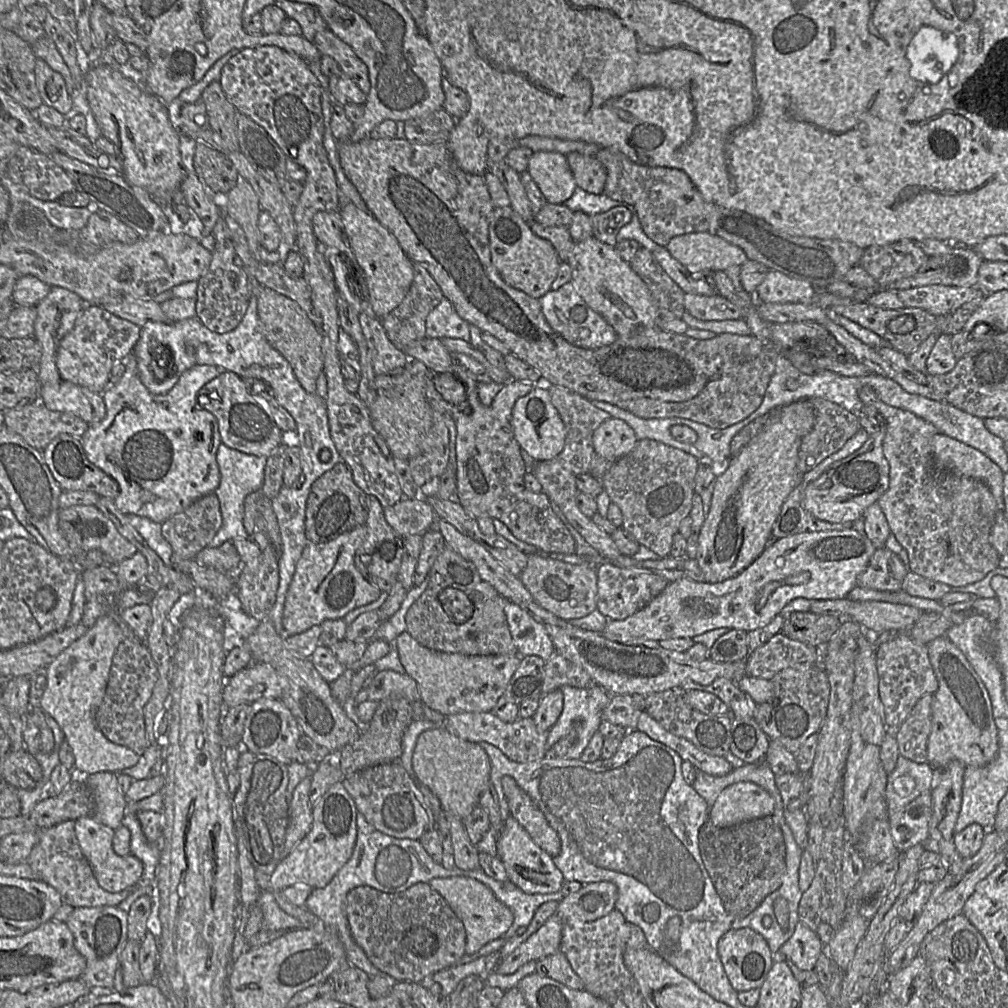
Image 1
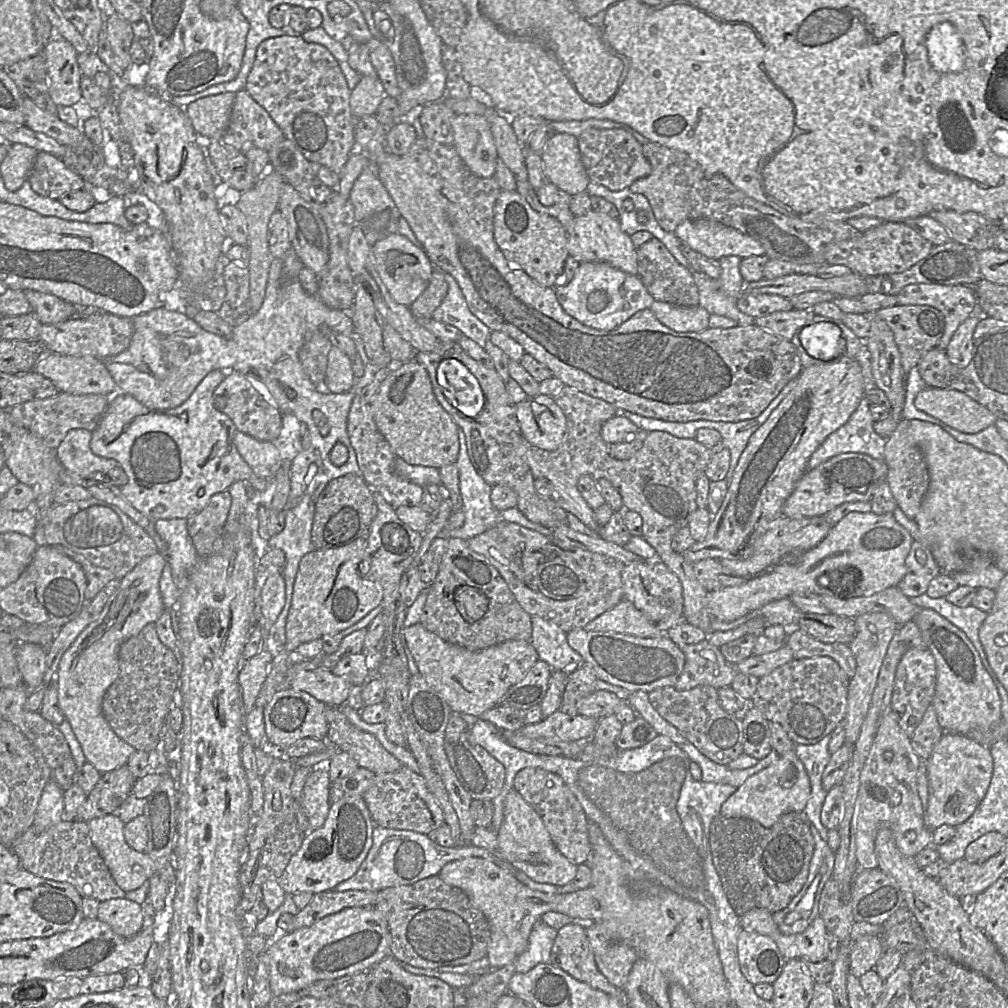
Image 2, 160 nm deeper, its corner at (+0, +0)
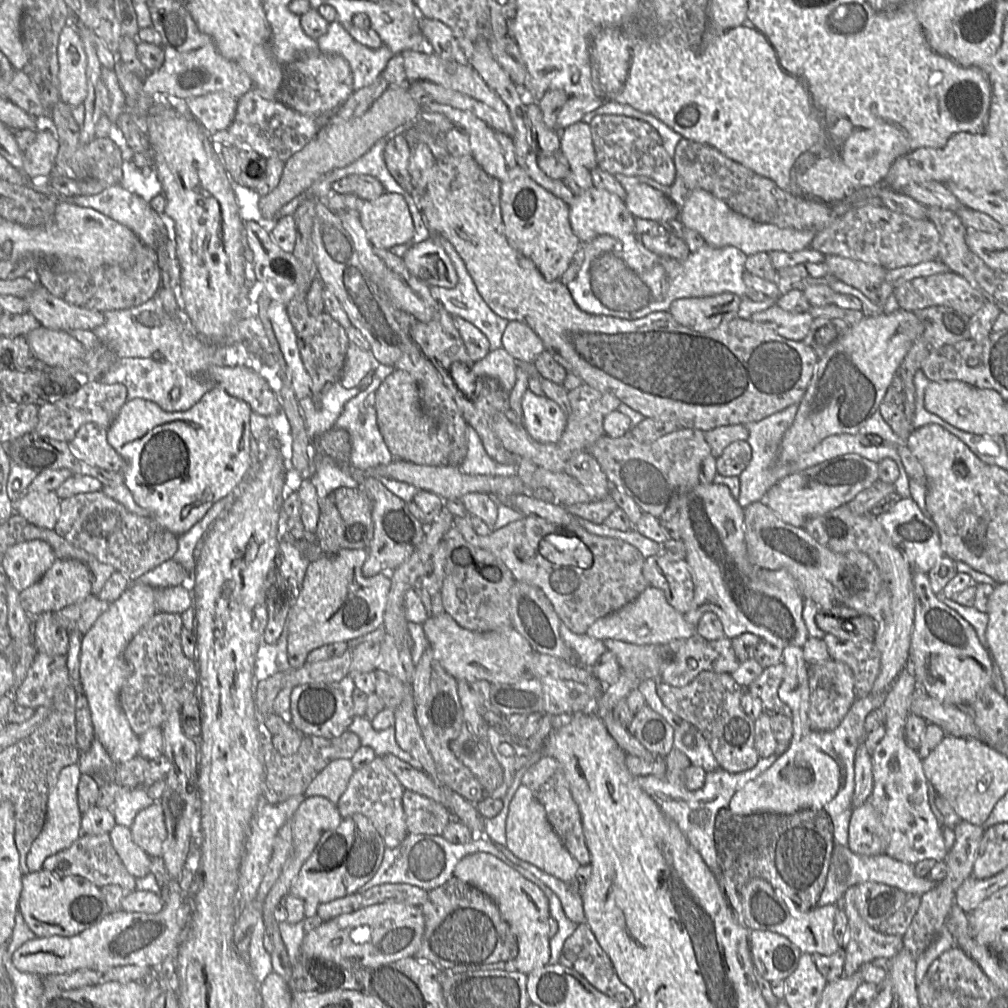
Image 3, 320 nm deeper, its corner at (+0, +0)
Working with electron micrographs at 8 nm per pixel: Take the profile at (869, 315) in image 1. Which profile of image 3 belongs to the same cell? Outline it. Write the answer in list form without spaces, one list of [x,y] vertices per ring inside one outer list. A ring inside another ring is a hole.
[[[932,306],[913,313],[924,326],[923,334],[916,339],[912,347],[901,362],[897,375],[901,378],[904,388],[905,399],[903,410],[906,420],[912,424],[915,413],[915,386],[914,376],[918,370],[921,370],[925,360],[936,350],[945,346],[954,344],[963,340],[970,339],[970,319],[971,317],[946,306]]]

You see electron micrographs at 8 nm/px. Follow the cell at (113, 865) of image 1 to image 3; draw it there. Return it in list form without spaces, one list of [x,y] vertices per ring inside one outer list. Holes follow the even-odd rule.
[[[116,824],[109,836],[125,868],[133,877],[137,879],[150,873],[151,857],[134,843],[128,827]]]

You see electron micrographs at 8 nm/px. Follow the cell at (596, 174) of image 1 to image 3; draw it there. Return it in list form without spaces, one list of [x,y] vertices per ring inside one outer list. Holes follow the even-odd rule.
[[[597,115],[589,123],[597,166],[612,175],[646,176],[671,185],[676,168],[658,131],[649,123],[622,115]]]

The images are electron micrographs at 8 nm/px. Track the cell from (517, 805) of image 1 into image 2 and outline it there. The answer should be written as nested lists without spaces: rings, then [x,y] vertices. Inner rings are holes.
[[[527,767],[515,775],[513,789],[518,791],[540,816],[558,851],[575,865],[586,863],[590,852],[587,830],[589,820],[580,802],[563,779],[558,774]]]

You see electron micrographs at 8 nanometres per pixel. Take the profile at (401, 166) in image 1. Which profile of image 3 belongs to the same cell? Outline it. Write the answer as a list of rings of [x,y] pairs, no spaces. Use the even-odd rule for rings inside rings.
[[[448,154],[444,158],[436,159],[434,167],[430,170],[429,182],[425,188],[425,194],[422,196],[422,209],[419,209],[419,211],[424,217],[428,228],[432,228],[437,235],[440,235],[452,244],[463,260],[479,294],[491,310],[509,322],[519,321],[526,323],[540,337],[544,350],[548,351],[557,362],[563,365],[567,373],[571,372],[579,377],[583,384],[614,395],[621,403],[628,405],[645,418],[673,422],[679,428],[698,429],[703,432],[721,426],[760,421],[788,406],[798,405],[806,392],[819,360],[819,354],[812,347],[804,344],[802,341],[786,339],[767,326],[740,317],[734,317],[709,331],[699,332],[679,324],[669,311],[652,312],[635,320],[586,313],[576,305],[565,284],[560,280],[546,281],[532,260],[526,258],[509,245],[502,222],[500,194],[501,181],[488,175],[471,155],[454,156]]]

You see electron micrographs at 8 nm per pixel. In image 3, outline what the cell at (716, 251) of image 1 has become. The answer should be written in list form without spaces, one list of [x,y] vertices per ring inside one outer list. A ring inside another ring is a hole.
[[[704,189],[692,190],[680,211],[683,226],[697,231],[705,243],[716,248],[734,246],[747,256],[774,250],[794,252],[810,246],[816,231],[813,229],[780,228],[774,224],[759,223],[735,212],[726,202]]]

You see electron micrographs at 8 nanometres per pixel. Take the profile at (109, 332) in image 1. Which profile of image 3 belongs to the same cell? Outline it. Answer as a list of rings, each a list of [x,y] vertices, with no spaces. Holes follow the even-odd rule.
[[[44,286],[38,287],[25,299],[30,312],[44,327],[53,330],[92,331],[105,321],[104,313],[75,306],[52,295]]]

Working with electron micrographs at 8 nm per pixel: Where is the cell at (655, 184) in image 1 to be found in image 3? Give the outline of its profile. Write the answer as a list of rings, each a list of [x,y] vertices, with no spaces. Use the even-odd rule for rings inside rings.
[[[682,138],[672,159],[676,177],[670,185],[668,197],[680,211],[692,190],[704,189],[726,202],[735,212],[753,221],[774,224],[780,228],[813,229],[819,232],[838,217],[830,207],[781,189],[773,180],[728,158],[709,144]]]

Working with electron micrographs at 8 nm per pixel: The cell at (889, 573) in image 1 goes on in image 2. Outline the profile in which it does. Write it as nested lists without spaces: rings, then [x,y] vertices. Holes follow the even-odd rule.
[[[922,541],[913,542],[905,566],[906,574],[897,588],[908,598],[925,594],[931,580],[943,573]]]

